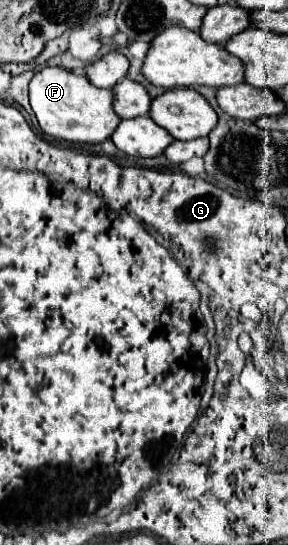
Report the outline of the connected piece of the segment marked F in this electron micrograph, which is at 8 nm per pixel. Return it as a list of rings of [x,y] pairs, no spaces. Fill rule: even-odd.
[[[46,66],[40,72],[34,74],[30,80],[30,106],[38,118],[40,128],[54,138],[62,138],[68,142],[80,142],[80,144],[100,144],[112,136],[116,126],[120,124],[120,116],[114,112],[112,104],[112,90],[110,88],[98,88],[92,86],[86,76],[76,76],[74,72],[60,68],[60,66]]]

